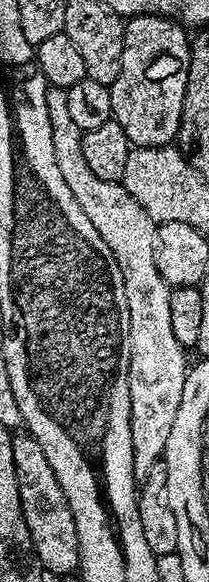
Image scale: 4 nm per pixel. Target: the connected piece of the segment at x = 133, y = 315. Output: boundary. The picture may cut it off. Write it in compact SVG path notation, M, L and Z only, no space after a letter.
M49 86L45 91L47 96L47 116L51 120L51 144L55 144L55 164L59 164L59 173L67 188L71 188L71 196L83 208L87 220L91 220L95 232L103 236L103 244L111 248L111 256L115 256L115 264L119 264L119 272L123 276L123 292L127 296L127 312L129 313L129 343L131 344L131 360L129 361L129 391L131 392L131 444L133 445L133 472L138 479L145 478L147 472L155 463L162 461L167 436L171 436L171 424L175 424L175 412L179 412L179 400L183 400L183 384L187 373L185 366L186 347L175 340L171 332L171 304L169 295L170 286L159 276L159 268L155 268L155 224L143 212L143 208L127 192L127 188L120 182L99 180L95 172L87 165L83 157L81 143L82 130L70 115L67 109L67 90L60 90L58 86Z

